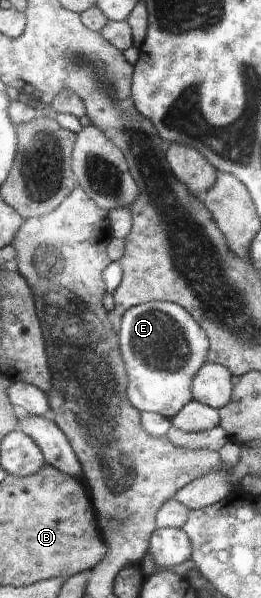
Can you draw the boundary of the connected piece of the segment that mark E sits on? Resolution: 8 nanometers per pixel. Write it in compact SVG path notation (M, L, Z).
M151 301L131 307L122 316L118 331L126 364L126 393L131 405L142 412L155 412L167 419L178 415L193 399L194 377L201 371L209 339L197 321L177 303Z

